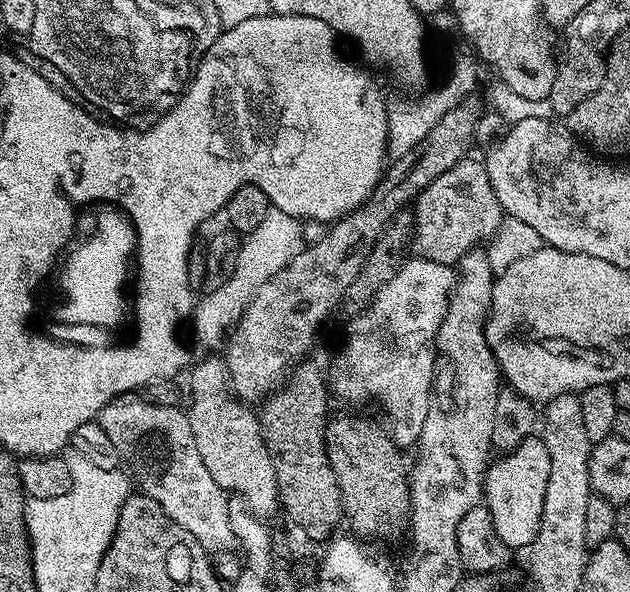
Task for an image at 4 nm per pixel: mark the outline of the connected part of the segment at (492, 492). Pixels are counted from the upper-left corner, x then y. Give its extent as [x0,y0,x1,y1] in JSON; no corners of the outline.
[484,438,550,550]

